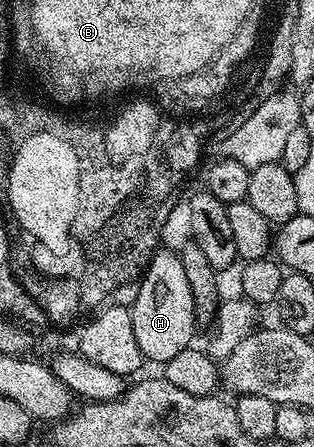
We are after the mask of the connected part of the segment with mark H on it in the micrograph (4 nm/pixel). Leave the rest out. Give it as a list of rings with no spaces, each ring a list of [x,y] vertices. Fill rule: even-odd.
[[[157,250],[147,268],[143,272],[143,280],[137,291],[137,297],[130,305],[134,322],[134,338],[138,342],[138,350],[142,350],[145,361],[163,366],[167,360],[174,358],[181,350],[186,350],[193,343],[192,335],[198,331],[196,311],[194,310],[194,294],[190,294],[190,282],[186,278],[186,266],[182,266],[179,255],[171,250]]]

